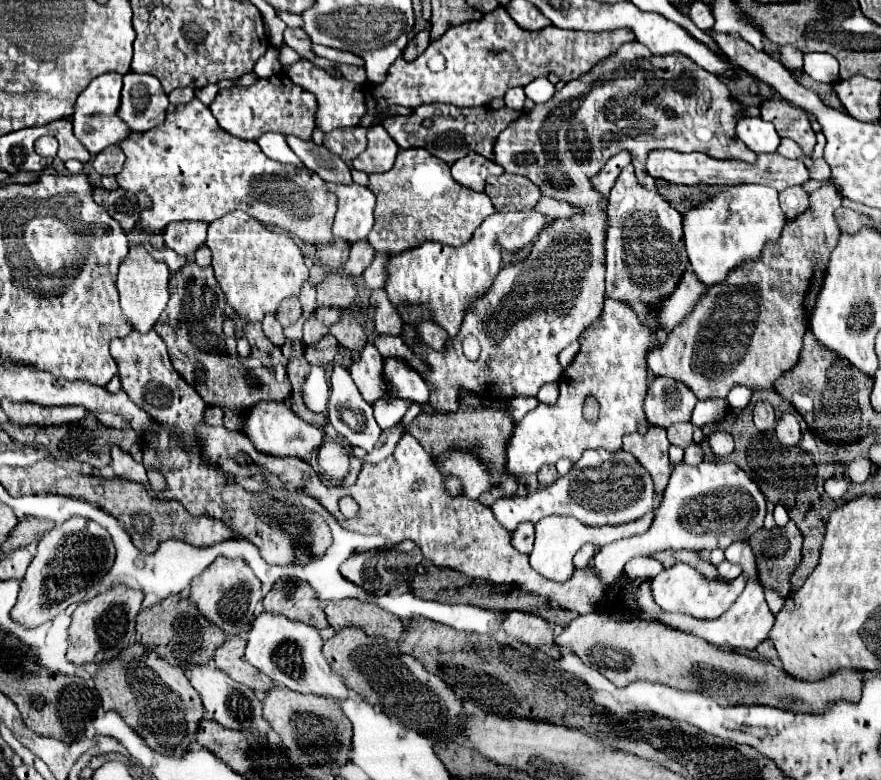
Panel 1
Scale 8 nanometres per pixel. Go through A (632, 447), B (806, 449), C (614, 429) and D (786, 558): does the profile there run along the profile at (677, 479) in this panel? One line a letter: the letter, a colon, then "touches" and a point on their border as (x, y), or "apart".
A: touches (668, 480)
B: touches (749, 477)
C: apart
D: touches (754, 532)

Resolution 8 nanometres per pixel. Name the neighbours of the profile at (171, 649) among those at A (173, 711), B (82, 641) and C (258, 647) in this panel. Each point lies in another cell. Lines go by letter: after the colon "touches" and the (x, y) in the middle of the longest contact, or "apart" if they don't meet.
A: touches (159, 656)
B: touches (135, 625)
C: apart

